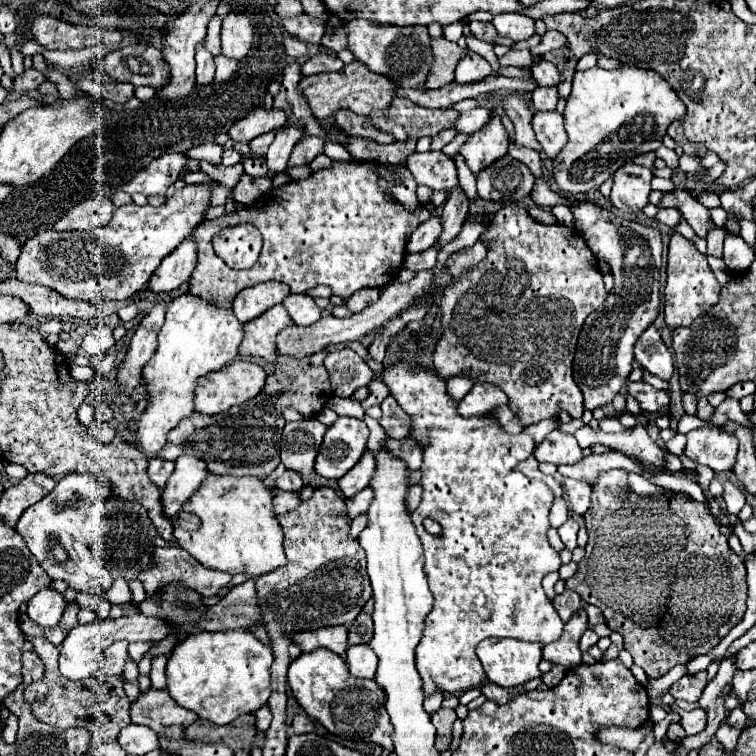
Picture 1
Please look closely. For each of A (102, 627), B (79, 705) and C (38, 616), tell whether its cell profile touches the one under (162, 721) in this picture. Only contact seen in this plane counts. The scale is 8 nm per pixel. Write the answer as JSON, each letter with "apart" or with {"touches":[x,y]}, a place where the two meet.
{"A":"apart","B":{"touches":[129,713]},"C":"apart"}

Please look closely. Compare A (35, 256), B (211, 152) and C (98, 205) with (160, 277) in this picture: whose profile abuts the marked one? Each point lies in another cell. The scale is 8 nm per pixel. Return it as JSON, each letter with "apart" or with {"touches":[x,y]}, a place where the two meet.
{"A":{"touches":[166,256]},"B":"apart","C":"apart"}

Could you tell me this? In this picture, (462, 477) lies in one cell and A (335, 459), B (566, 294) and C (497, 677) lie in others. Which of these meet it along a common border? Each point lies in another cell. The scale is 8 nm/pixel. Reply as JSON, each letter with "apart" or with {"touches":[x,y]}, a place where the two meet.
{"A":"apart","B":{"touches":[439,375]},"C":{"touches":[499,637]}}

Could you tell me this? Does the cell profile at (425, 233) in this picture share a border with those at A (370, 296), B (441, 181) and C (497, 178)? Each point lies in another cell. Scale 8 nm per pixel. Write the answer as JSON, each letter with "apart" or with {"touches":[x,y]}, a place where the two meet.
{"A":"apart","B":"apart","C":"apart"}

